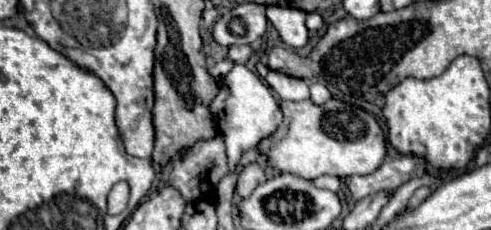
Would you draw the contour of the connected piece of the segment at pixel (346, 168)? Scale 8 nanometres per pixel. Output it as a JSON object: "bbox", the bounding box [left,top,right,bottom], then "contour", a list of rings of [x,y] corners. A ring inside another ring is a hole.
{"bbox":[257,98,387,180],"contour":[[[331,98],[321,106],[311,100],[281,100],[279,108],[283,112],[281,126],[273,132],[273,136],[263,138],[257,146],[257,150],[267,156],[271,168],[305,180],[315,180],[325,174],[337,178],[349,178],[353,174],[363,176],[381,166],[387,148],[383,130],[373,114],[349,106],[337,98]]]}

